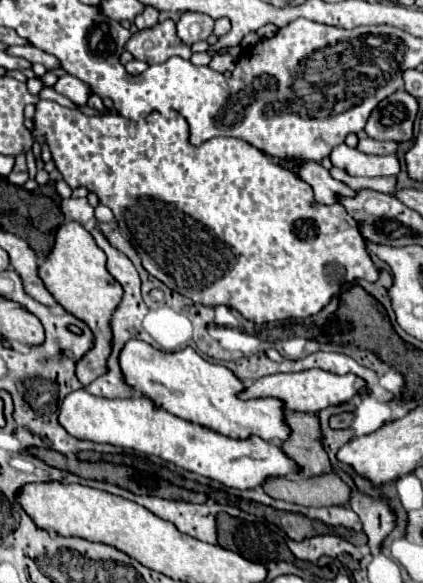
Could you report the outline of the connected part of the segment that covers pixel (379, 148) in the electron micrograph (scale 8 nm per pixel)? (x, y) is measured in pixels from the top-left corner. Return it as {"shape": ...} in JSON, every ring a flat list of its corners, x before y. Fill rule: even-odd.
{"shape":[[364,138,358,142,358,150,364,154,396,154,398,144,396,142,378,142,374,138]]}

